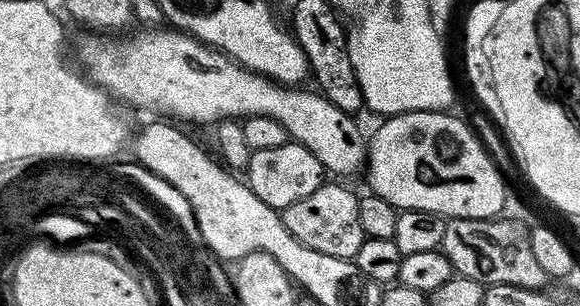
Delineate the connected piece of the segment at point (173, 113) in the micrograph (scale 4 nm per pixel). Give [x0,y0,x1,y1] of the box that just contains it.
[83,27,367,176]

